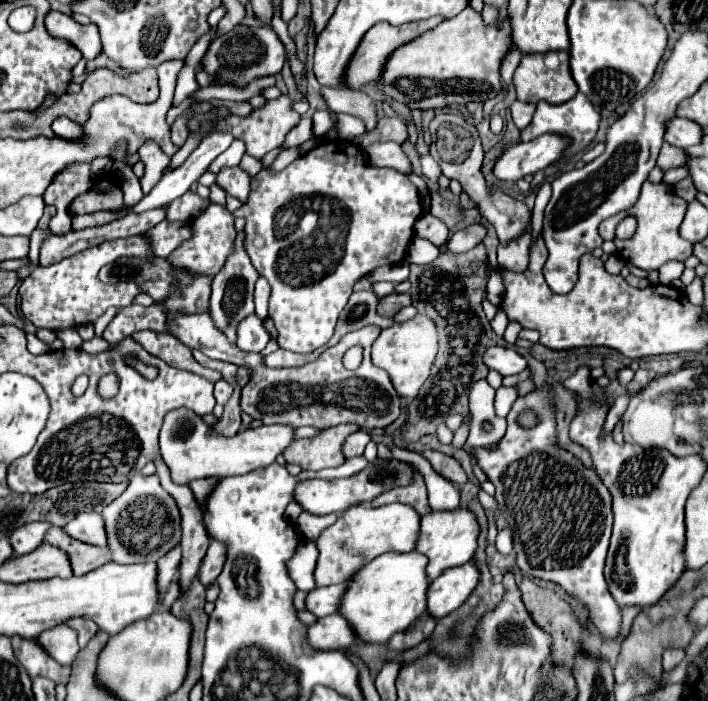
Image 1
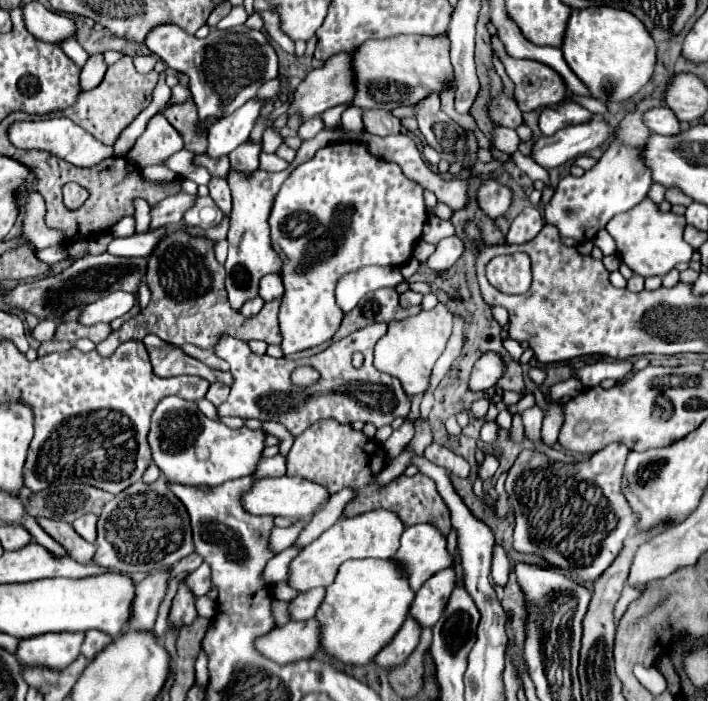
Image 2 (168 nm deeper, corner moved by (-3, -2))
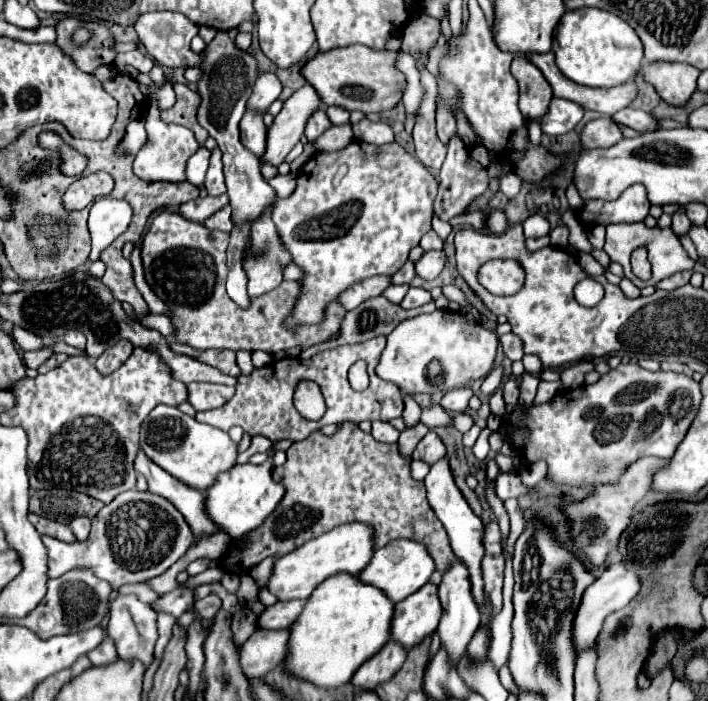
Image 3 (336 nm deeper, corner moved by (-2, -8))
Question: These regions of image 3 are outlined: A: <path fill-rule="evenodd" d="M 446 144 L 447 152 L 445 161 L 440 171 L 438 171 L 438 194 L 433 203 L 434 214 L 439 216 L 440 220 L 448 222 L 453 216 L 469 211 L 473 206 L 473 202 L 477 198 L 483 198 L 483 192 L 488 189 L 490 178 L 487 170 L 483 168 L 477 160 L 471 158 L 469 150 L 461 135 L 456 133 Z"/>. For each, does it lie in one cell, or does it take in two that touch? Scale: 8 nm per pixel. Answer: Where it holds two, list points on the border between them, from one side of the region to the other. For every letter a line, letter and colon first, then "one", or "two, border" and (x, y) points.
A: one

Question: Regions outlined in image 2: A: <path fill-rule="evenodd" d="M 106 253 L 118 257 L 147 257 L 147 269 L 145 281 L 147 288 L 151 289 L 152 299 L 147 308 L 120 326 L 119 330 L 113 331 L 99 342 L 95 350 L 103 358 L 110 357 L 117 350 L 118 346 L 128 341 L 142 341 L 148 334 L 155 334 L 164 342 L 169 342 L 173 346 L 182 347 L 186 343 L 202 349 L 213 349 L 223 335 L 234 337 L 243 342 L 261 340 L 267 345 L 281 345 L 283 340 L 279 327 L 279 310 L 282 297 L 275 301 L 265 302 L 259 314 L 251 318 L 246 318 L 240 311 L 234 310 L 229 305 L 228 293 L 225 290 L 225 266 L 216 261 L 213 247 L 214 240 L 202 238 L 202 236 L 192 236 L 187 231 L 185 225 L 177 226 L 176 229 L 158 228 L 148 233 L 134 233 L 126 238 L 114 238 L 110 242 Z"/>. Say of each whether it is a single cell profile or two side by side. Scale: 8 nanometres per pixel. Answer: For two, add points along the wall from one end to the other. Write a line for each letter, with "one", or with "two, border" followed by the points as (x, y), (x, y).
A: two, border (167, 229), (154, 244), (147, 257)

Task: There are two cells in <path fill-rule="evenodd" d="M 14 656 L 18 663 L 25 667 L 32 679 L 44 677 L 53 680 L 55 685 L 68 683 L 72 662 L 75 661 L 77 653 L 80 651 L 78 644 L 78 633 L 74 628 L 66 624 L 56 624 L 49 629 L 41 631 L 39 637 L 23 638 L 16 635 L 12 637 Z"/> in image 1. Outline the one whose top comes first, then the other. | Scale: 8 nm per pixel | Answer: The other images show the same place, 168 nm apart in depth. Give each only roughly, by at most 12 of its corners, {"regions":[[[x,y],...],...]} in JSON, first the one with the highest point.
{"regions":[[[56,624],[38,640],[58,664],[72,665],[80,651],[77,631]],[[16,635],[15,658],[32,679],[68,683],[70,666],[48,656],[38,637]]]}

